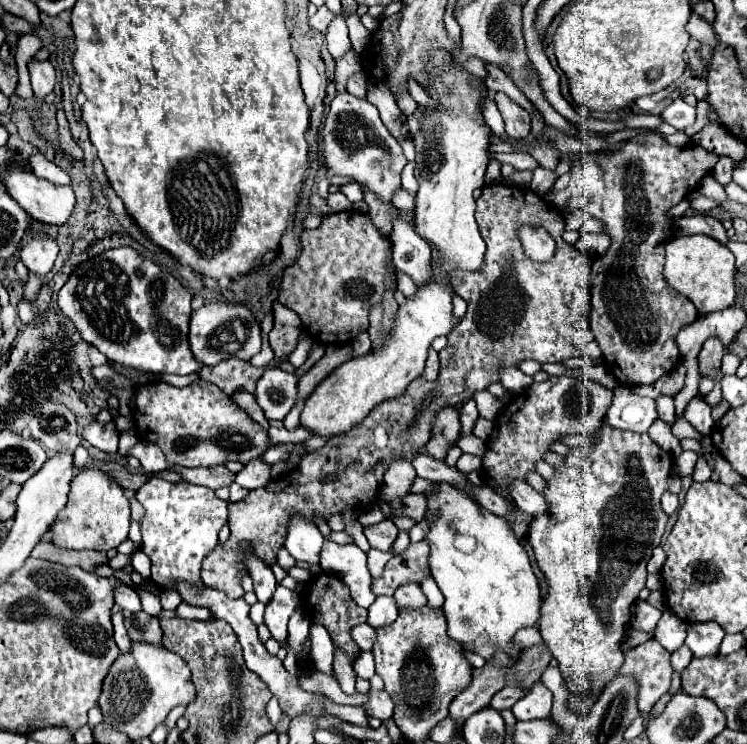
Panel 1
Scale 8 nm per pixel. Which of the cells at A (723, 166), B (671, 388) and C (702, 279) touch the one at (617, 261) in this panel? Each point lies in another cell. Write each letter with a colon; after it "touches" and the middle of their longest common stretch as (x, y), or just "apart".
A: touches (715, 164)
B: touches (656, 380)
C: touches (670, 283)

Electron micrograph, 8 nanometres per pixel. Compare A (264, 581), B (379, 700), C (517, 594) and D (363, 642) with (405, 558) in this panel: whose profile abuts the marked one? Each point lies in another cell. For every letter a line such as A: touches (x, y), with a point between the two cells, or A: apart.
A: apart
B: apart
C: touches (427, 555)
D: apart

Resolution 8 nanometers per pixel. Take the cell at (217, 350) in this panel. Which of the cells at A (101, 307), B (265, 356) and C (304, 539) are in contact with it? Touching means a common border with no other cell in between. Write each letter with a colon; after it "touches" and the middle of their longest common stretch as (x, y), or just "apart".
A: touches (189, 342)
B: touches (260, 347)
C: apart

